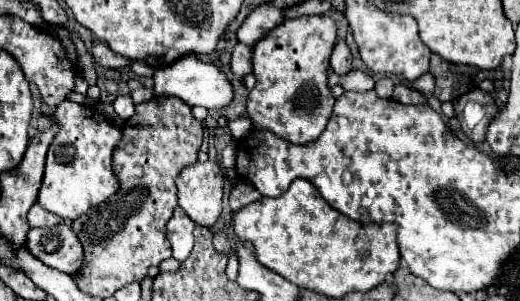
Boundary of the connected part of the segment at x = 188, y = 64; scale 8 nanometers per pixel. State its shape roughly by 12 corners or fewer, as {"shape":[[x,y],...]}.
{"shape":[[194,54],[158,68],[156,96],[228,108],[234,88],[218,66]]}

